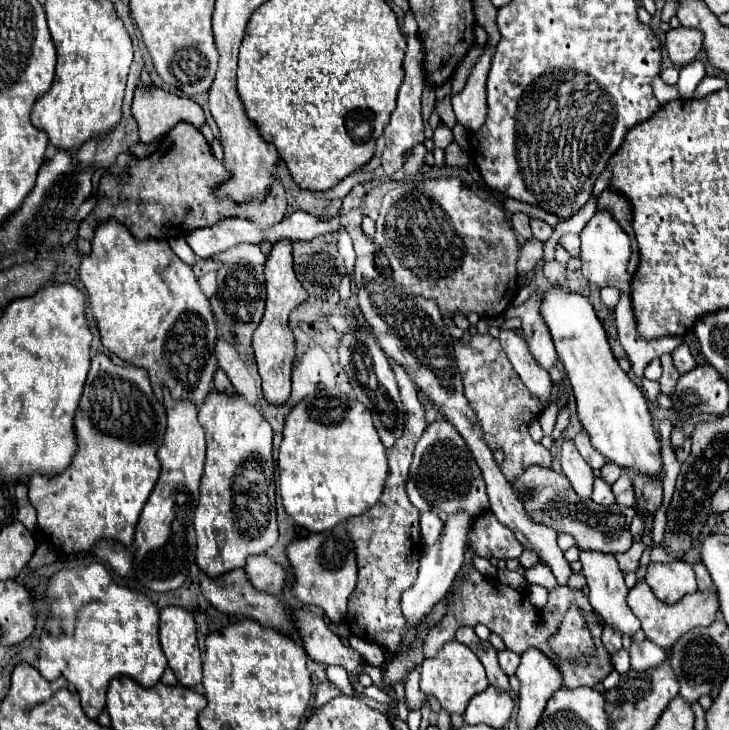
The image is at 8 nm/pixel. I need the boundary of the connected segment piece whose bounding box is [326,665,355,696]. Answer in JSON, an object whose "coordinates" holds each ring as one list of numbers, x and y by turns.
{"coordinates":[[329,665,326,668,326,675,329,681,334,683,346,696,352,696,355,689,350,684,347,671,343,667]]}

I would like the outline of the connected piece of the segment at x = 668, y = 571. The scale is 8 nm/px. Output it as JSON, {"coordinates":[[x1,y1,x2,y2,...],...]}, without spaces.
{"coordinates":[[687,561,653,563,647,569,645,581,663,603,677,603,685,593,697,591,695,573]]}

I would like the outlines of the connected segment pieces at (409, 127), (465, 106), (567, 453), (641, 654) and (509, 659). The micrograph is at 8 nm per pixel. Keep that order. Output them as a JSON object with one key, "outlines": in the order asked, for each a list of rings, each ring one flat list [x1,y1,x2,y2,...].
{"outlines":[[[417,35,407,37,407,49,405,49,405,57,403,57,403,83,399,87,397,107,391,113,391,121,383,133,385,149,381,155,381,167,385,169,385,175,393,175,395,171,399,171,405,163,405,153,425,141,423,119,421,119,421,91,423,91,423,83,425,83,425,71,423,71,423,63,421,63,421,57,423,57,421,51,423,51,423,45,421,45,419,37]],[[485,49,485,53,479,59,481,61,477,61,475,69,471,71,465,89,451,97,451,105,457,115,457,122,470,132,478,131,487,119,485,83,487,83,487,73,491,67,491,51]],[[569,439,561,441,561,465,563,465,563,473,567,475,567,479,573,485,573,491,585,501,591,499,593,471,583,461,583,457,579,457,575,443]],[[647,639,643,643,631,643,629,647,629,657,631,657,631,669,635,671,645,671,649,667,659,665,665,657,667,651,661,649,659,645,649,643]],[[505,649,505,651,499,651,499,665,501,669,507,673,507,675,515,675,517,667,519,667,519,655]]]}

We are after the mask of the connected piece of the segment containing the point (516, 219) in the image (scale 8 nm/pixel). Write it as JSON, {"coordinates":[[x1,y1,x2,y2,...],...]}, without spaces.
{"coordinates":[[515,213,513,215,513,219,511,219,511,223,513,223,513,229,525,239,525,241,529,241,533,235,531,235,531,227,529,227,529,217,525,215,525,213]]}

